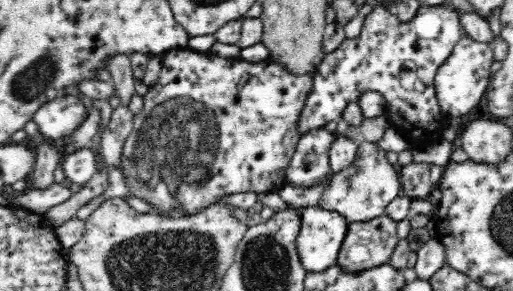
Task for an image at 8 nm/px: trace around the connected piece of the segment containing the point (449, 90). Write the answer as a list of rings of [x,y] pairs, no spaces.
[[[461,36],[447,61],[437,69],[433,81],[435,97],[444,114],[461,117],[479,109],[491,81],[491,65],[494,60],[495,56],[489,44],[475,41],[471,36]]]

